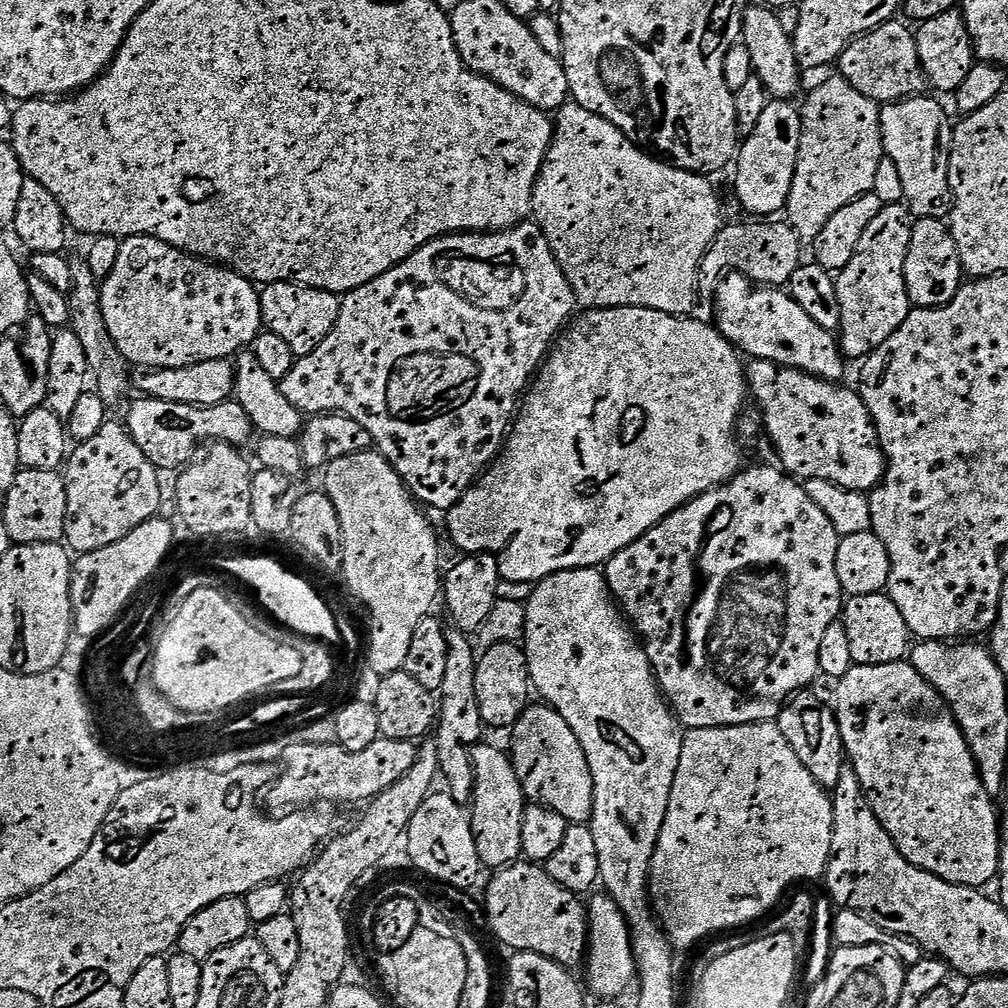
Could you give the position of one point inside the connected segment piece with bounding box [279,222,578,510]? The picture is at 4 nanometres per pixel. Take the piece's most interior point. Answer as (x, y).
(432, 358)

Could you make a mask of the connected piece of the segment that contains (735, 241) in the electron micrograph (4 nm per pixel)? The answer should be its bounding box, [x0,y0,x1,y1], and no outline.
[700,222,802,288]

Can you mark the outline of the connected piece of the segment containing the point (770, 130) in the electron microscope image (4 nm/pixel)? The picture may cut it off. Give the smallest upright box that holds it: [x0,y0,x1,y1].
[734,98,802,218]

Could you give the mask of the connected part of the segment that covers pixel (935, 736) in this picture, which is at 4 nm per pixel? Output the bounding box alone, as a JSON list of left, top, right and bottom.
[834,660,1000,889]

